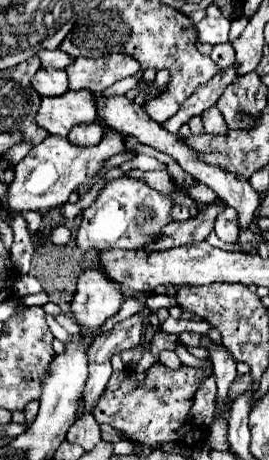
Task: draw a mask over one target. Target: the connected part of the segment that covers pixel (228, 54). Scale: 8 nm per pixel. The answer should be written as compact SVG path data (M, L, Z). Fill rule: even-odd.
M231 43L215 45L209 57L215 61L215 65L217 65L219 69L225 69L225 67L231 67L231 65L233 65L233 61L235 61L235 51L233 51Z

